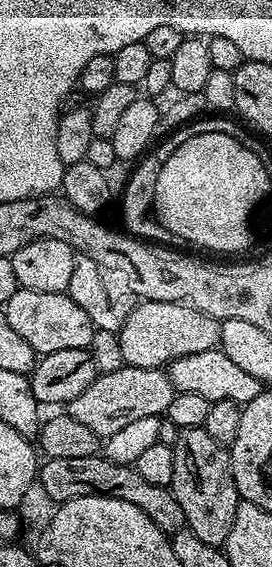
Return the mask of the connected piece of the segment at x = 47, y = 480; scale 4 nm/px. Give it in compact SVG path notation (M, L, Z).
M98 453L91 457L59 457L58 459L45 459L39 467L39 487L45 490L45 495L49 499L54 499L54 504L60 505L66 503L68 499L74 499L80 495L106 495L115 497L119 501L131 501L131 505L139 505L155 525L164 535L172 537L177 531L186 530L183 509L179 509L179 501L175 501L172 490L168 487L151 485L151 481L139 477L136 466L127 463L116 463L105 458L104 454Z

